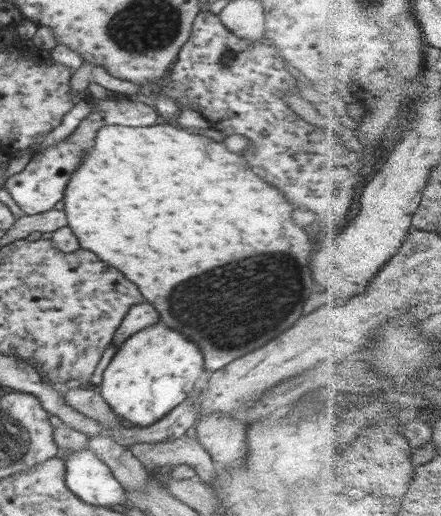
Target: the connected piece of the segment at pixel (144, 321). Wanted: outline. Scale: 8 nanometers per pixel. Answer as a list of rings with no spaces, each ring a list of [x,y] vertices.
[[[144,303],[132,305],[123,317],[121,324],[116,328],[111,343],[118,348],[131,335],[158,323],[158,321],[160,321],[158,311],[154,307],[144,305]]]

